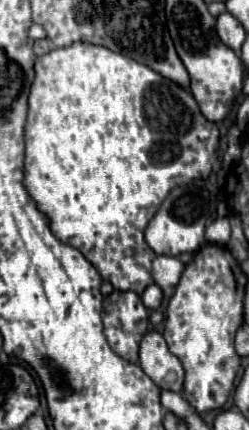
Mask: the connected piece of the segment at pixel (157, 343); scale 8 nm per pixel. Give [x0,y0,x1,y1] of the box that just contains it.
[139,331,183,393]

